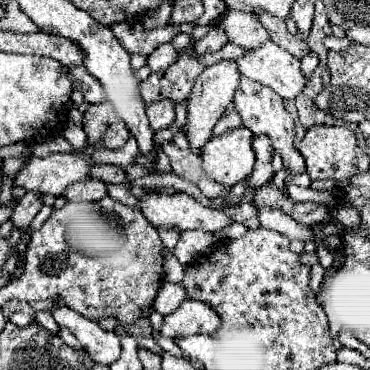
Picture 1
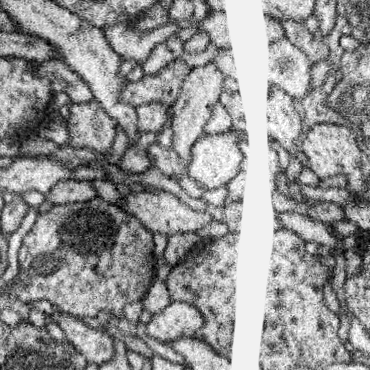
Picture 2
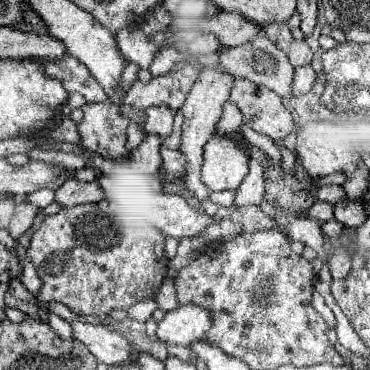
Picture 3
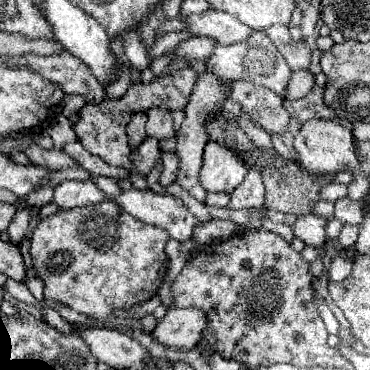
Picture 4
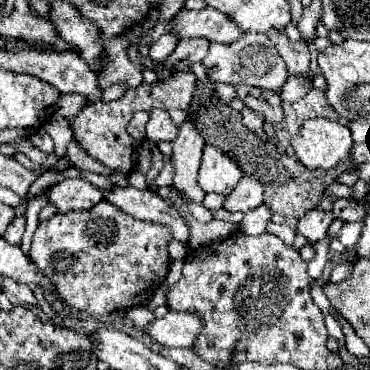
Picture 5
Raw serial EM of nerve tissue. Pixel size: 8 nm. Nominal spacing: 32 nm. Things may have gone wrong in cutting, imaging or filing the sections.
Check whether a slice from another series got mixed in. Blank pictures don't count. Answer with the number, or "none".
none

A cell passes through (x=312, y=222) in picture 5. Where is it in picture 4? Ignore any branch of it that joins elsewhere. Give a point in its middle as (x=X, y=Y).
(x=311, y=229)

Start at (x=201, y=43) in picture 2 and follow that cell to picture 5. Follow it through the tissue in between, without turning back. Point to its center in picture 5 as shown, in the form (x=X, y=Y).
(x=192, y=50)

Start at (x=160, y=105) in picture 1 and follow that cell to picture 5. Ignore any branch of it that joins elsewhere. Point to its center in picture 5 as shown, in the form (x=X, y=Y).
(x=160, y=128)

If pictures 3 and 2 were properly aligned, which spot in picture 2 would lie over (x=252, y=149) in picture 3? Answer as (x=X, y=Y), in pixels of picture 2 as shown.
(x=242, y=149)

